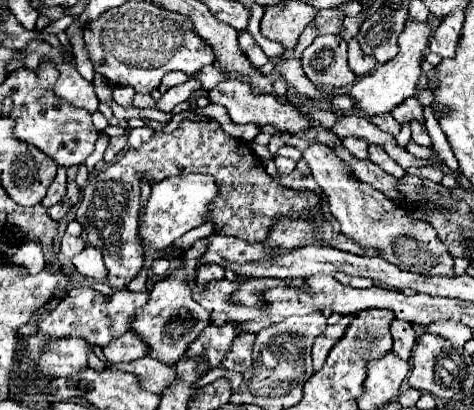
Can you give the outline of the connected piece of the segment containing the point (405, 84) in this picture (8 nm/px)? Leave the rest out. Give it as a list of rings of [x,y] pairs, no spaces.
[[[408,22],[404,32],[398,36],[398,46],[400,46],[398,56],[394,56],[388,64],[372,70],[364,78],[360,78],[356,84],[352,84],[348,94],[356,98],[356,110],[362,110],[364,114],[370,114],[370,116],[372,114],[386,114],[386,112],[392,112],[392,108],[396,108],[406,98],[416,94],[414,86],[422,74],[420,62],[422,62],[422,56],[428,46],[428,38],[430,38],[428,26],[430,26],[428,22],[420,22],[420,24]]]

